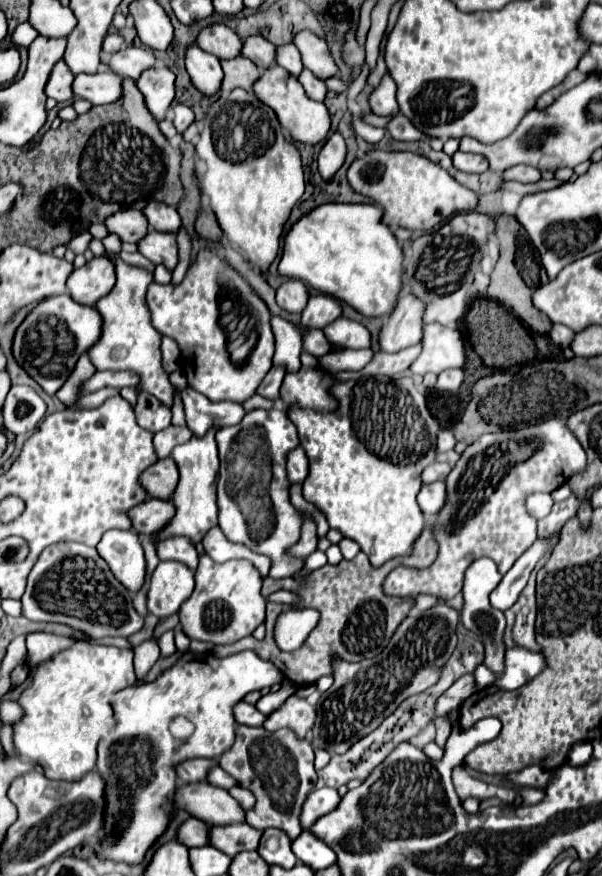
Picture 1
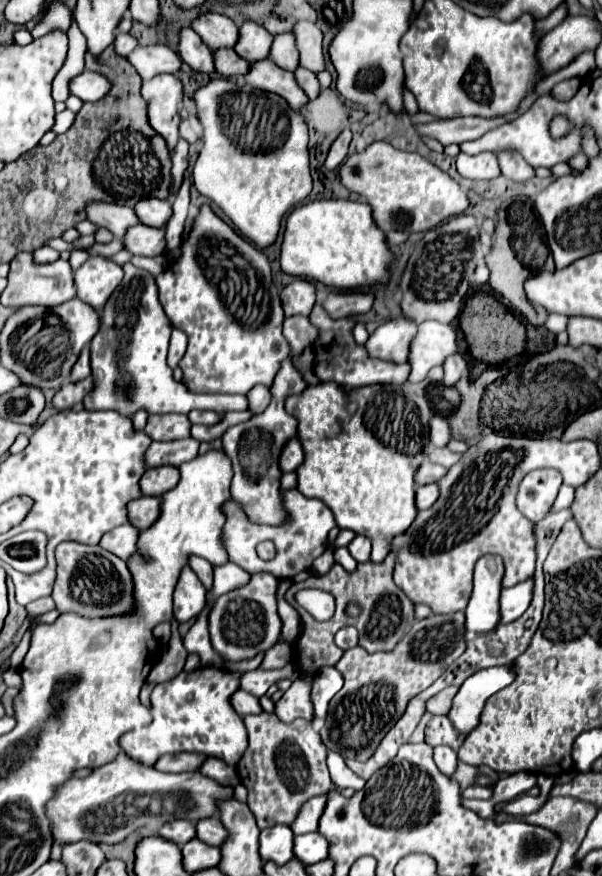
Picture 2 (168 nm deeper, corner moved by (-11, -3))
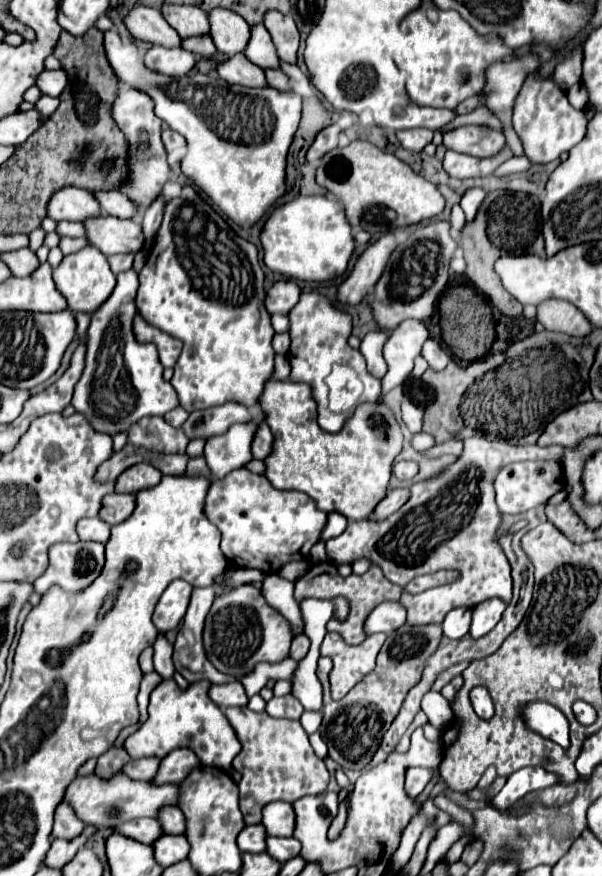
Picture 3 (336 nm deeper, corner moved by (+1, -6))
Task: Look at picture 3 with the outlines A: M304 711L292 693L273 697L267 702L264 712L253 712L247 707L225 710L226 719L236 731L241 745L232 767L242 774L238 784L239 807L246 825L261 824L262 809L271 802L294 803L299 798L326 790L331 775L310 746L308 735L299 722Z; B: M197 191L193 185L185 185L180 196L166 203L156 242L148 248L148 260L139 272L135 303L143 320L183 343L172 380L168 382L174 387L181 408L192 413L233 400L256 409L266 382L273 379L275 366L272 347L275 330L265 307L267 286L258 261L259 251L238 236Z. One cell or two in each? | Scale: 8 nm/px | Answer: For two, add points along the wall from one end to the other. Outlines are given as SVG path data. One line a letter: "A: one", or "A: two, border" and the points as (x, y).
A: two, border (264, 711), (272, 717), (298, 720)
B: one

